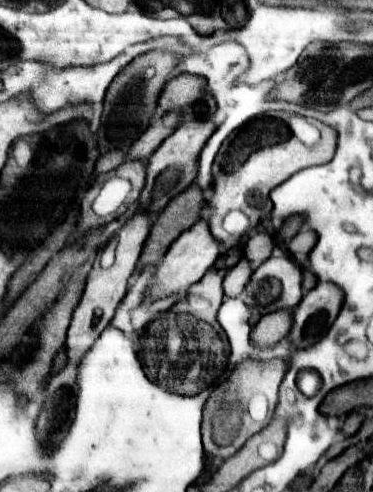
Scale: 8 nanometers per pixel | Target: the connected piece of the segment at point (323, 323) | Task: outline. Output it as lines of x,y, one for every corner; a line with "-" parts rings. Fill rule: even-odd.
320,282
312,288
292,312
290,348
310,348
324,338
342,308
342,300
344,294
330,282

